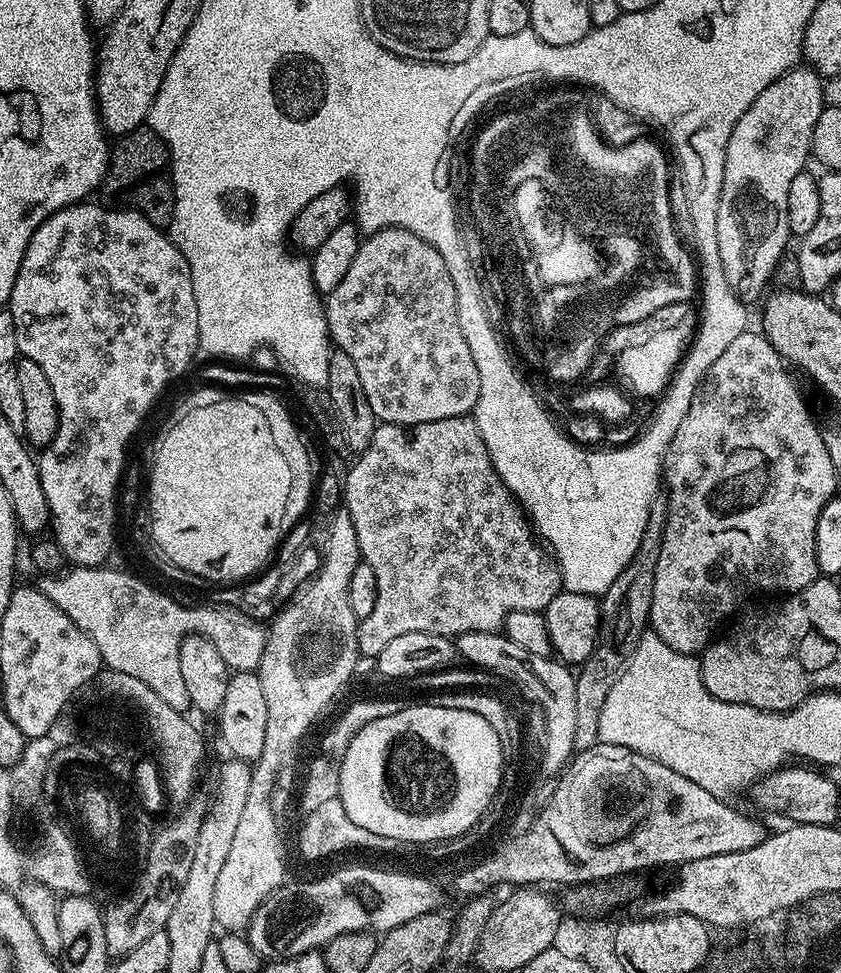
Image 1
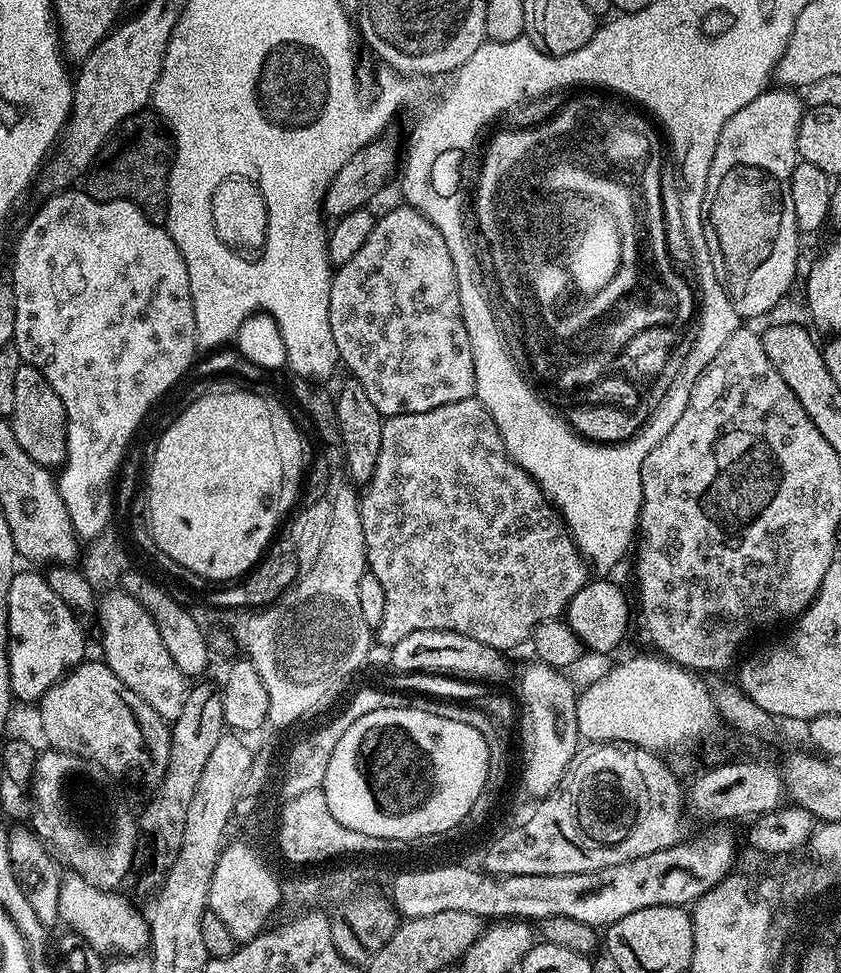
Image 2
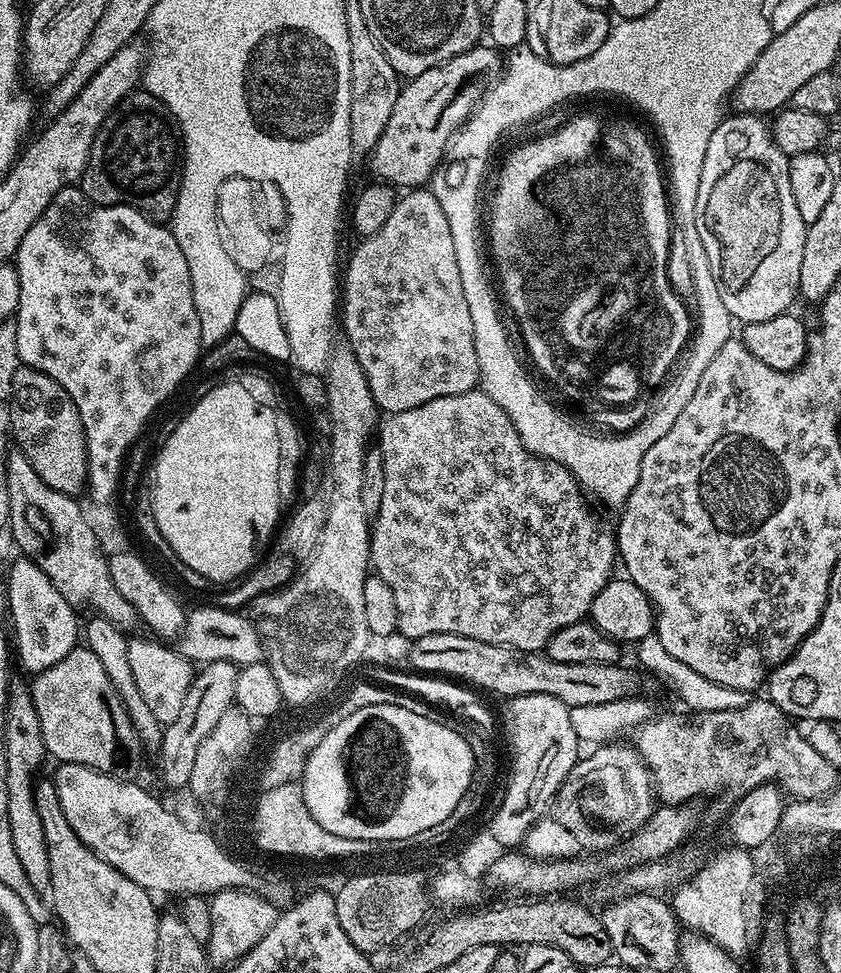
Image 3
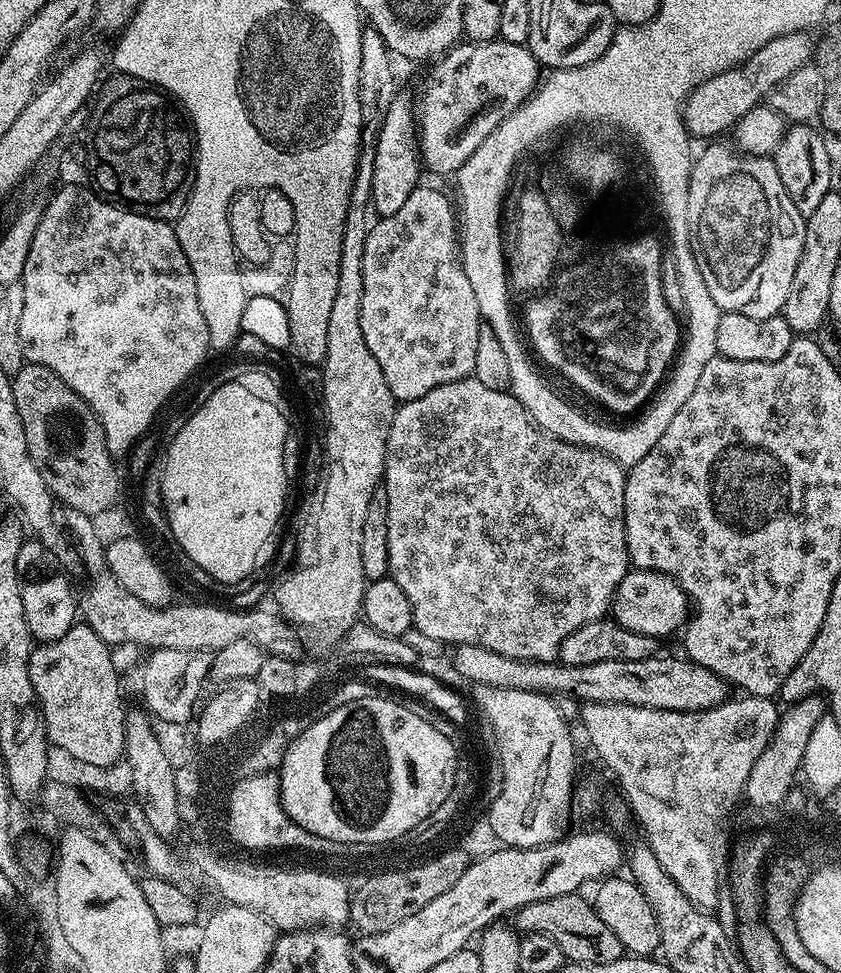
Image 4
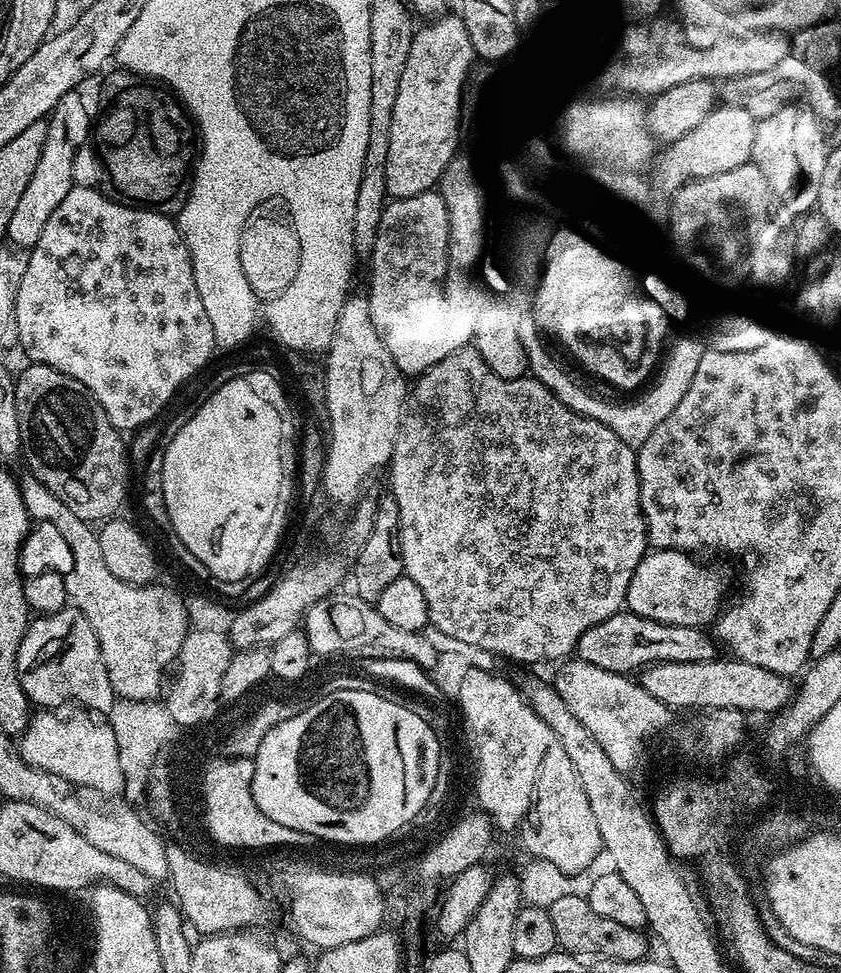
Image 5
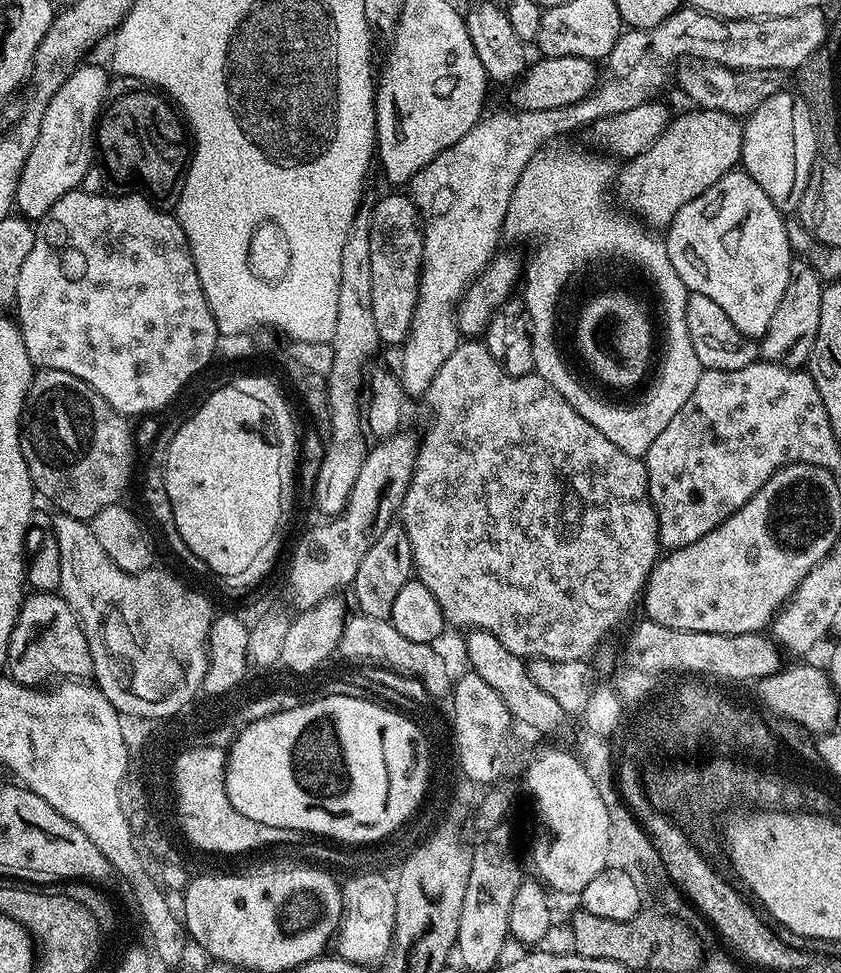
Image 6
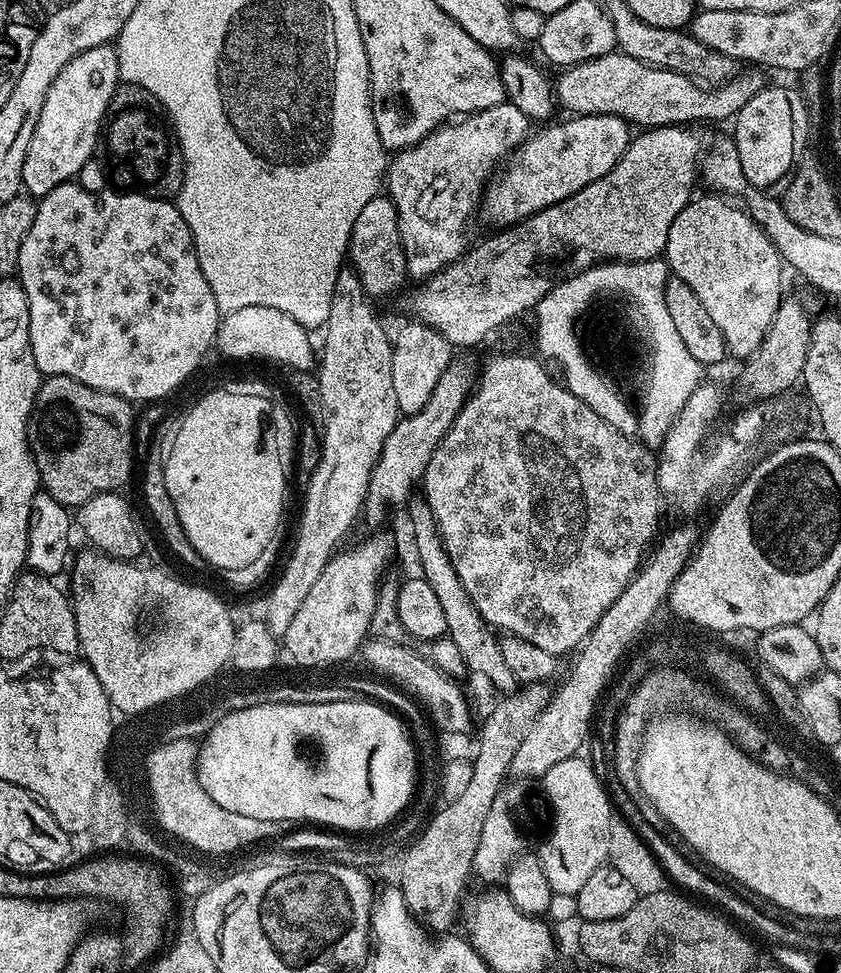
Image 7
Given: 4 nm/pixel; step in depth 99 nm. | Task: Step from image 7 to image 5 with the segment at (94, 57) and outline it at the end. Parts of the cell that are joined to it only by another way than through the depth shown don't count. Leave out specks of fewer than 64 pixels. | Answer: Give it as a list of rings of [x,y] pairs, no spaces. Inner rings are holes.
[[[79,91],[67,92],[47,117],[48,133],[46,146],[42,146],[42,158],[38,158],[38,166],[10,217],[7,243],[13,249],[31,250],[35,246],[38,238],[42,238],[42,230],[46,230],[50,214],[58,210],[62,198],[66,198],[66,194],[70,194],[74,186],[72,171],[76,168],[76,155],[79,154],[80,147],[84,143],[87,145],[90,140],[90,112],[88,116],[88,108],[80,95]]]

